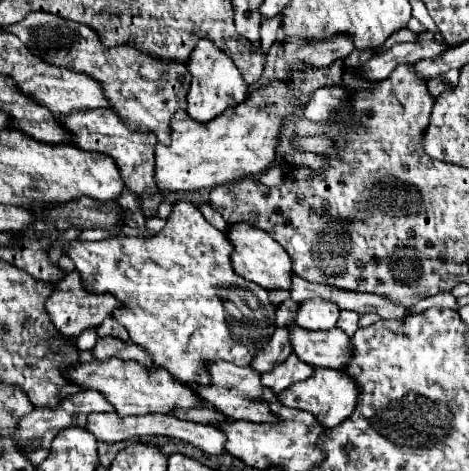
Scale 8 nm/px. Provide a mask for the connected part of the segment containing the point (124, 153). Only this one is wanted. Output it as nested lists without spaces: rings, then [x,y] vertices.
[[[97,108],[97,110],[81,110],[71,112],[57,118],[59,124],[69,132],[71,144],[89,150],[89,152],[101,152],[115,160],[121,178],[125,186],[139,196],[139,206],[145,214],[145,218],[153,218],[157,214],[157,206],[163,202],[161,190],[155,186],[155,136],[149,132],[131,132],[127,126],[113,114],[109,108]]]

